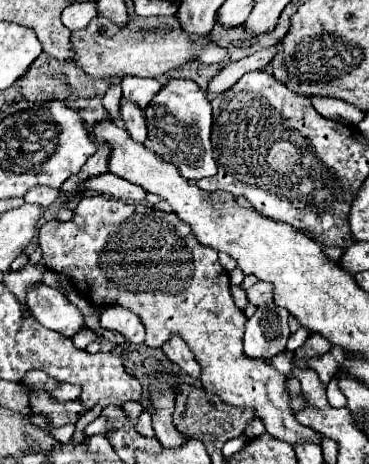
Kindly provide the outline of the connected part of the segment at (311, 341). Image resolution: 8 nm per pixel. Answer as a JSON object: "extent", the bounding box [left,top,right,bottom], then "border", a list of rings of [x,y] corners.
{"extent":[295,334,333,368],"border":[[[311,334],[311,336],[307,338],[307,342],[305,342],[299,350],[295,350],[295,354],[297,354],[297,358],[295,358],[295,368],[305,368],[303,358],[325,354],[325,352],[329,352],[331,348],[333,348],[333,344],[329,344],[329,340],[325,340],[323,336]]]}

